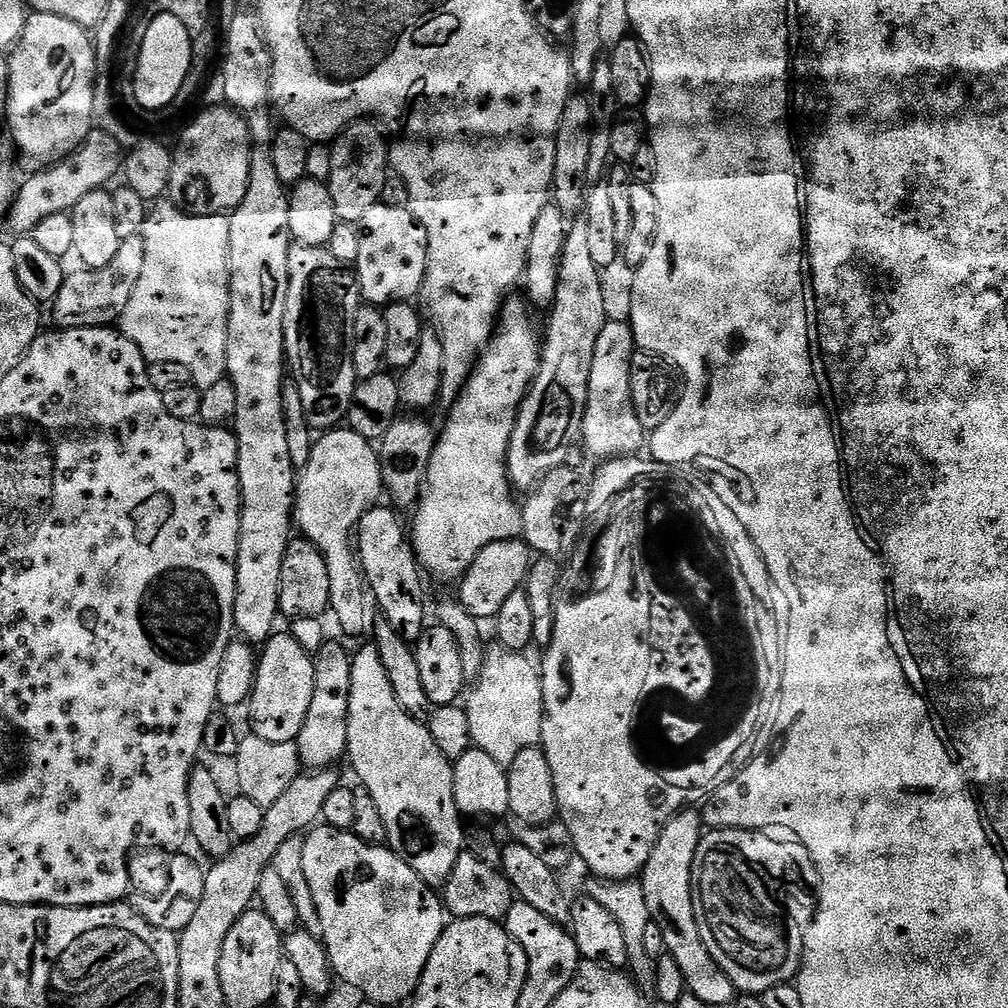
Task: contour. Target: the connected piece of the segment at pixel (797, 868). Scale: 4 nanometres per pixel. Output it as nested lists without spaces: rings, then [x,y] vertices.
[[[713,828],[705,831],[704,837],[700,840],[698,854],[694,854],[694,870],[692,871],[692,897],[694,898],[694,918],[698,918],[698,930],[702,934],[702,942],[706,942],[706,950],[718,962],[718,966],[730,978],[730,982],[744,994],[759,994],[770,990],[770,986],[778,986],[795,981],[796,973],[800,971],[800,956],[804,953],[805,929],[800,928],[798,921],[792,917],[788,909],[787,896],[796,896],[804,888],[804,880],[813,879],[816,876],[816,867],[810,858],[810,850],[802,846],[795,838],[788,840],[775,840],[775,835],[764,830],[748,832],[744,828]]]

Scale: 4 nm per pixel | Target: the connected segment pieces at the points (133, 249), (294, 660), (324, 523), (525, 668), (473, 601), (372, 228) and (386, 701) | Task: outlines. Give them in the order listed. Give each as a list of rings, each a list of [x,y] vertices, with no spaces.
[[[143,235],[131,236],[120,241],[118,254],[101,268],[84,268],[80,272],[69,271],[62,282],[62,290],[52,299],[50,311],[57,329],[106,328],[115,325],[122,310],[130,303],[130,294],[142,278],[142,265],[146,263],[146,242]]]
[[[273,634],[268,637],[258,656],[256,681],[250,699],[246,704],[248,716],[252,719],[251,735],[266,738],[266,742],[295,742],[302,730],[302,722],[306,722],[306,710],[310,710],[310,698],[314,698],[314,666],[313,657],[290,634]]]
[[[347,426],[334,428],[323,433],[324,436],[312,445],[312,457],[306,466],[299,469],[296,482],[296,506],[294,524],[299,535],[310,541],[326,558],[326,570],[330,570],[331,615],[336,615],[340,628],[348,636],[368,636],[374,632],[374,604],[366,591],[364,573],[360,571],[357,553],[354,551],[354,533],[365,512],[377,507],[379,496],[384,492],[384,479],[380,469],[377,449],[362,434],[352,431]]]
[[[489,647],[484,653],[482,674],[471,685],[466,698],[473,745],[490,754],[490,758],[494,758],[494,762],[498,762],[498,766],[504,769],[512,765],[514,758],[518,758],[522,750],[537,747],[542,738],[542,678],[539,667],[535,663],[532,665],[528,658],[525,653],[509,648]]]
[[[520,538],[494,542],[490,546],[486,546],[486,550],[482,550],[482,554],[478,554],[478,558],[474,558],[470,570],[464,575],[464,579],[459,581],[458,599],[460,605],[477,622],[491,621],[498,614],[498,610],[502,610],[506,598],[510,598],[510,594],[523,589],[533,559],[534,553],[531,547]]]
[[[379,203],[370,206],[370,211],[360,220],[358,227],[360,237],[354,271],[360,287],[361,301],[377,306],[415,301],[424,291],[428,257],[426,230],[418,222],[418,218],[414,218],[407,207]]]
[[[368,642],[365,648],[351,653],[350,670],[350,710],[348,711],[348,750],[347,763],[352,763],[359,783],[374,798],[374,806],[386,822],[388,835],[387,847],[403,858],[406,866],[422,878],[433,890],[443,889],[454,870],[454,862],[466,851],[466,824],[454,802],[453,761],[447,760],[438,750],[434,738],[430,738],[427,723],[416,720],[394,698],[394,686],[382,667],[382,657],[378,654],[375,643]]]

